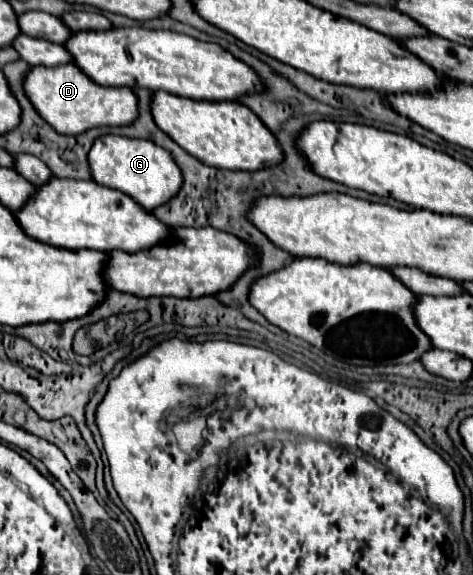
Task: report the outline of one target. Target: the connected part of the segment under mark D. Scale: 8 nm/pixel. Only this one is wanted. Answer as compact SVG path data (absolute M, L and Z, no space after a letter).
M74 64L64 66L34 66L24 76L22 88L26 98L34 104L36 112L56 130L66 136L76 136L96 126L126 126L136 120L138 106L130 88L98 86L86 78Z

